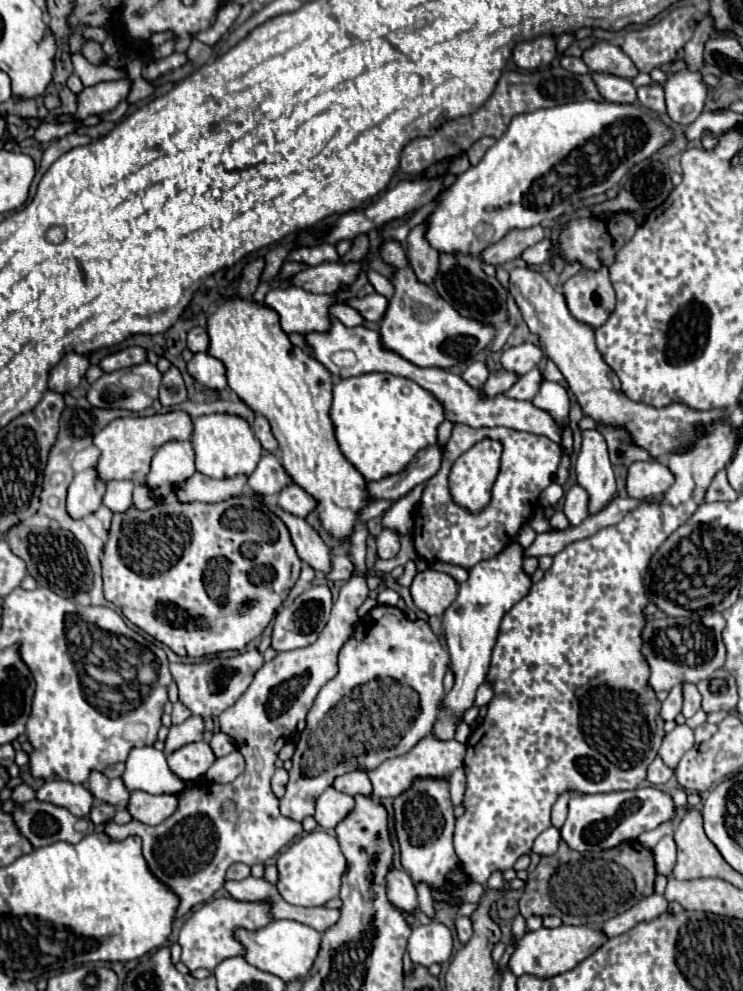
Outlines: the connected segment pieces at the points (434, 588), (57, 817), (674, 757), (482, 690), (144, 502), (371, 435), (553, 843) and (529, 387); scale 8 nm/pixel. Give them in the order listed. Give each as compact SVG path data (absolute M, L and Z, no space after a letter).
M426 569L414 577L414 581L410 585L410 593L412 593L414 605L420 611L424 611L426 615L438 617L456 599L458 583L446 573Z
M38 799L18 805L14 811L14 821L20 833L34 847L44 847L56 841L78 843L86 835L94 833L94 823L88 817L74 817L64 807Z
M676 725L674 731L670 731L660 749L658 749L658 755L662 757L662 761L670 767L670 769L676 769L682 755L694 745L694 731L688 727L688 725Z
M482 683L482 687L478 687L478 691L476 691L476 705L478 707L484 707L484 705L488 705L490 703L490 699L494 697L494 689L490 687L490 683Z
M136 485L136 489L134 489L134 507L138 507L138 511L148 511L150 507L156 507L156 501L152 501L146 495L144 485Z
M370 373L370 375L348 377L342 379L338 385L334 385L334 401L330 417L344 457L366 477L366 481L380 481L384 477L400 473L420 449L436 443L438 425L444 421L444 407L430 391L422 389L418 383L406 377L396 377L390 373Z
M548 827L546 831L542 831L532 845L532 851L538 855L554 855L560 843L560 831L556 827Z
M534 367L526 375L520 375L518 381L510 387L510 391L506 391L506 395L508 397L514 397L514 399L532 399L538 393L540 383L542 383L540 369Z

